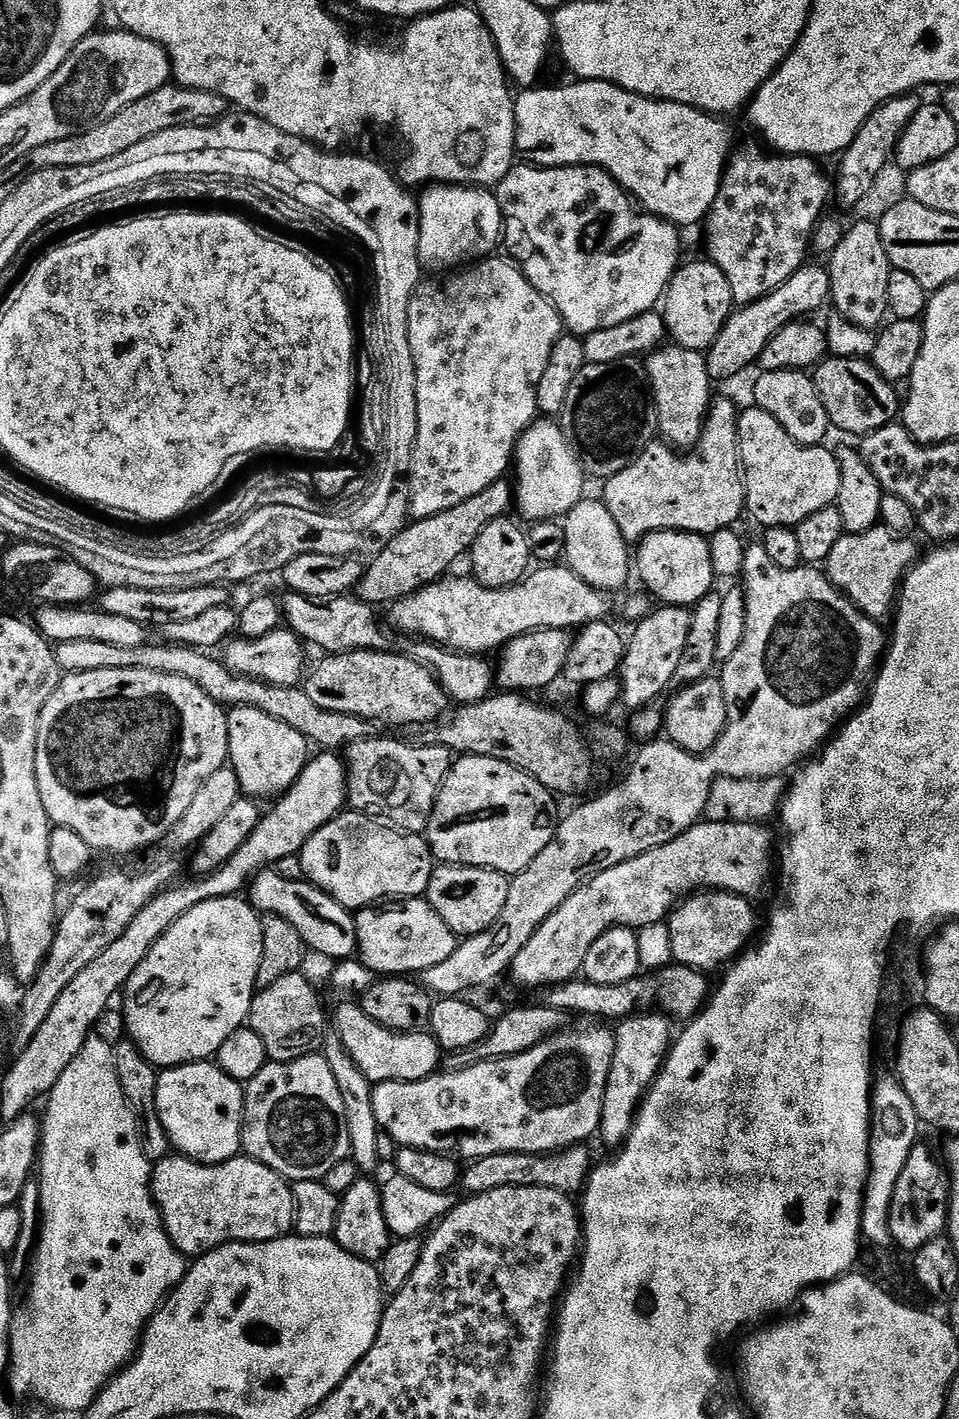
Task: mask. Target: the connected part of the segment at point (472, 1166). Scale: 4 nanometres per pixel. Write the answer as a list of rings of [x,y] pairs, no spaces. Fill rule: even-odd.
[[[587,1147],[566,1148],[563,1152],[553,1152],[543,1156],[518,1154],[490,1154],[480,1160],[474,1160],[460,1173],[459,1187],[465,1188],[468,1196],[481,1196],[490,1190],[502,1190],[514,1186],[542,1186],[553,1188],[565,1194],[579,1193],[588,1182],[588,1174],[594,1167],[594,1159]]]

